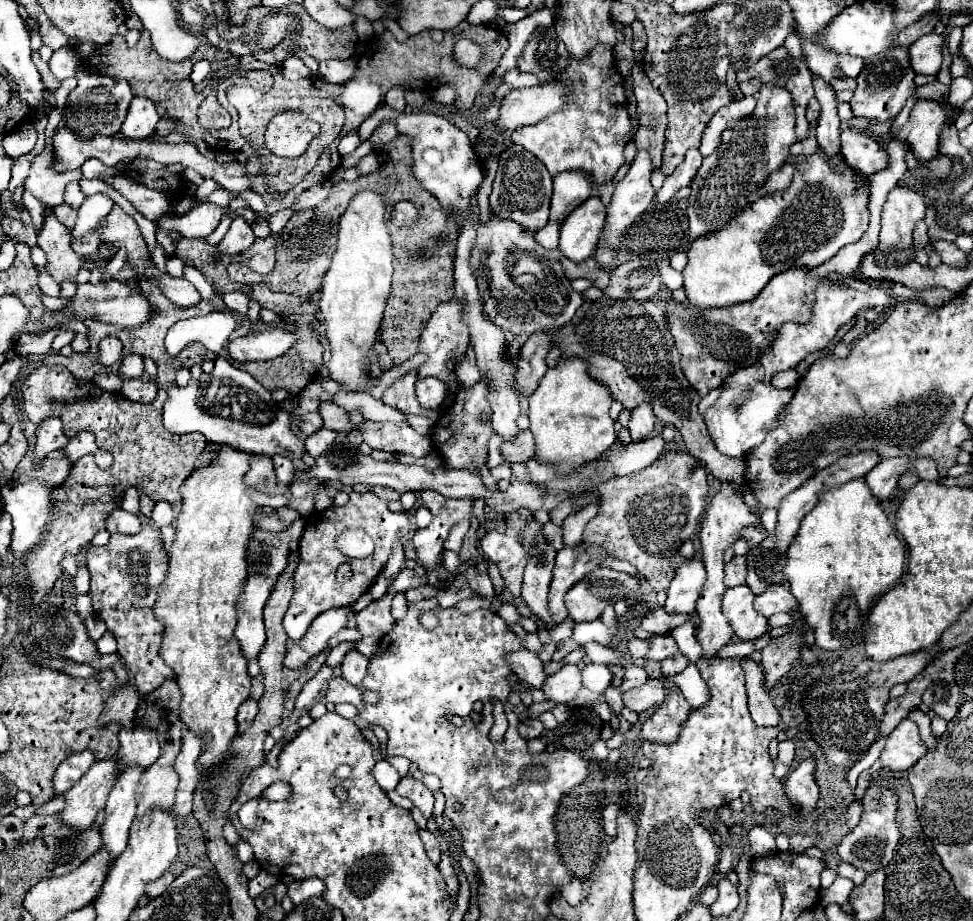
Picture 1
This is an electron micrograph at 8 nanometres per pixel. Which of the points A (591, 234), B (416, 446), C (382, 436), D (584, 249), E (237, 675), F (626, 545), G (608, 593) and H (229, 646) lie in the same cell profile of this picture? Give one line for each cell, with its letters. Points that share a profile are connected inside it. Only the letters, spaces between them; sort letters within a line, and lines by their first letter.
A D
B C
E H
F
G

